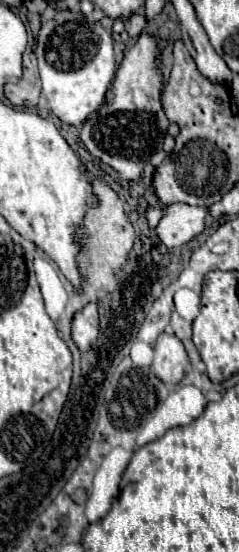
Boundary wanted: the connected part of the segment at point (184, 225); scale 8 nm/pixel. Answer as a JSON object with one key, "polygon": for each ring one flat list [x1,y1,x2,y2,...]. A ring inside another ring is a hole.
{"polygon":[[172,203,164,209,164,217,160,219,156,227,156,235,160,243,164,243,168,249,182,247,190,239,202,233,204,219,208,209,204,207,192,207,186,203]]}

